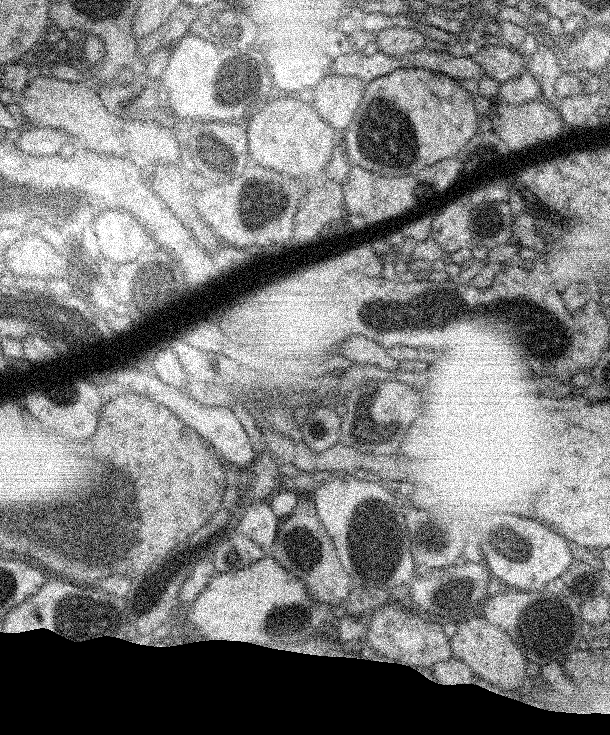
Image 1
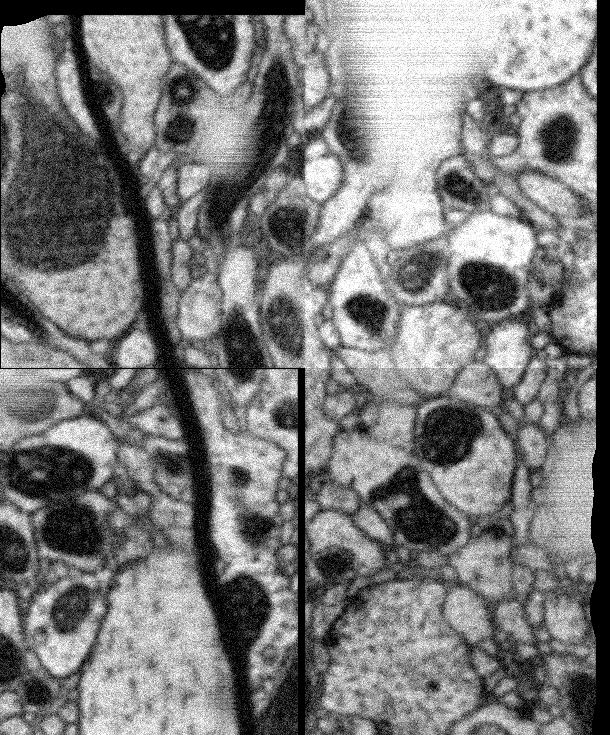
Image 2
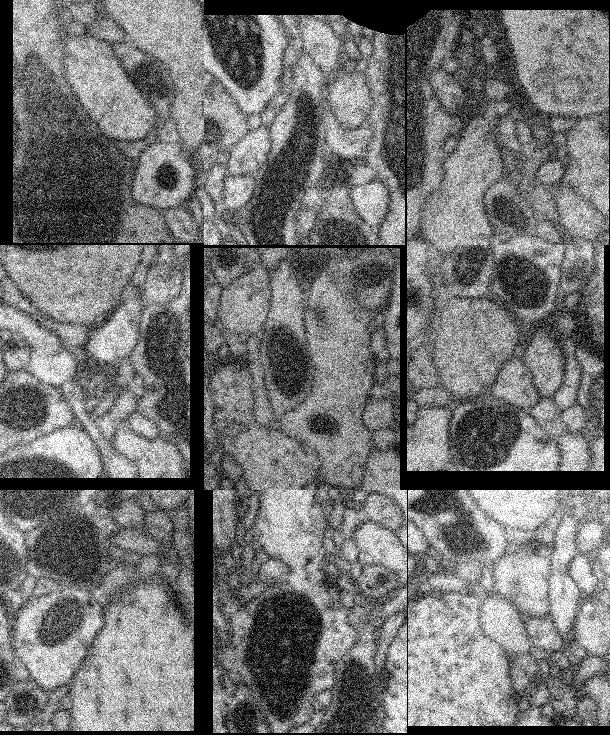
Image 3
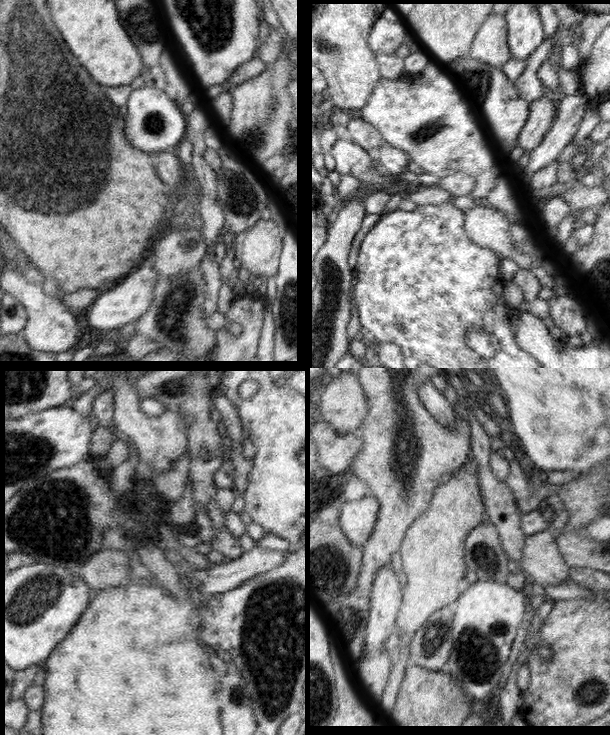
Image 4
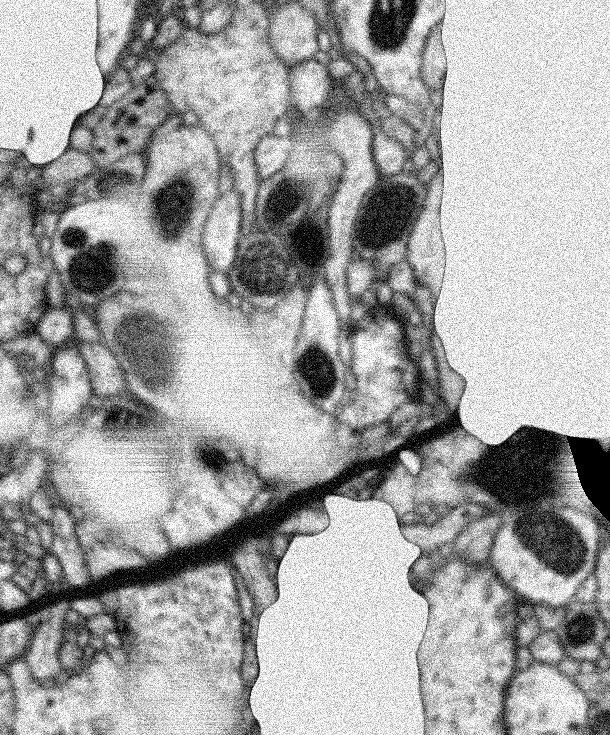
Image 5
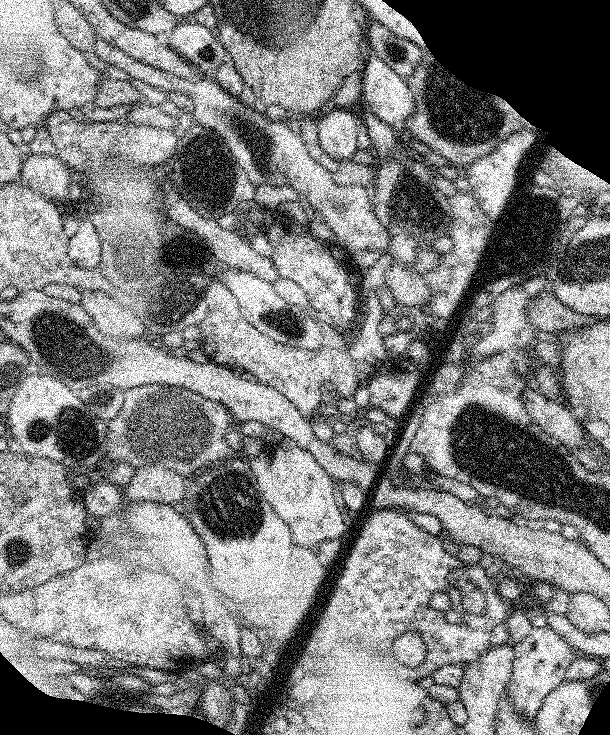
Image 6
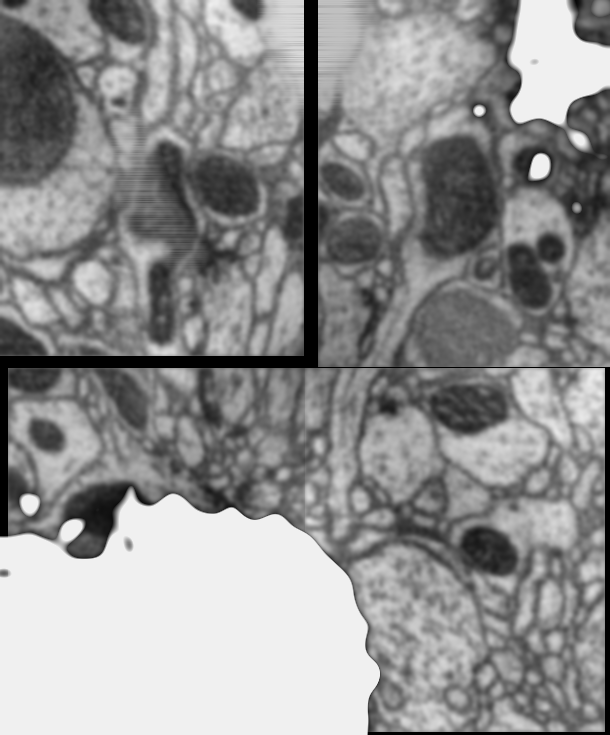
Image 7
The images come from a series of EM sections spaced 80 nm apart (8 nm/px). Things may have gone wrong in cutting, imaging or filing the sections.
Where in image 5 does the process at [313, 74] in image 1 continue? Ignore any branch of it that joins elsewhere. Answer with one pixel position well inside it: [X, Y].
[70, 384]

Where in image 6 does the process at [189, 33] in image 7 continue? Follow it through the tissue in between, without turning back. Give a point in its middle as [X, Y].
[275, 154]

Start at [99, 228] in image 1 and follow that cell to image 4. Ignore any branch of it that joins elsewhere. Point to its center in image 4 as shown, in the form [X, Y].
[359, 520]

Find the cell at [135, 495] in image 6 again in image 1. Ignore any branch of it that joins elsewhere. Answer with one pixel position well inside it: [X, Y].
[336, 97]

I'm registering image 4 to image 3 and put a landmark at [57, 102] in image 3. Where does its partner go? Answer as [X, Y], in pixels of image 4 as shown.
[45, 45]

